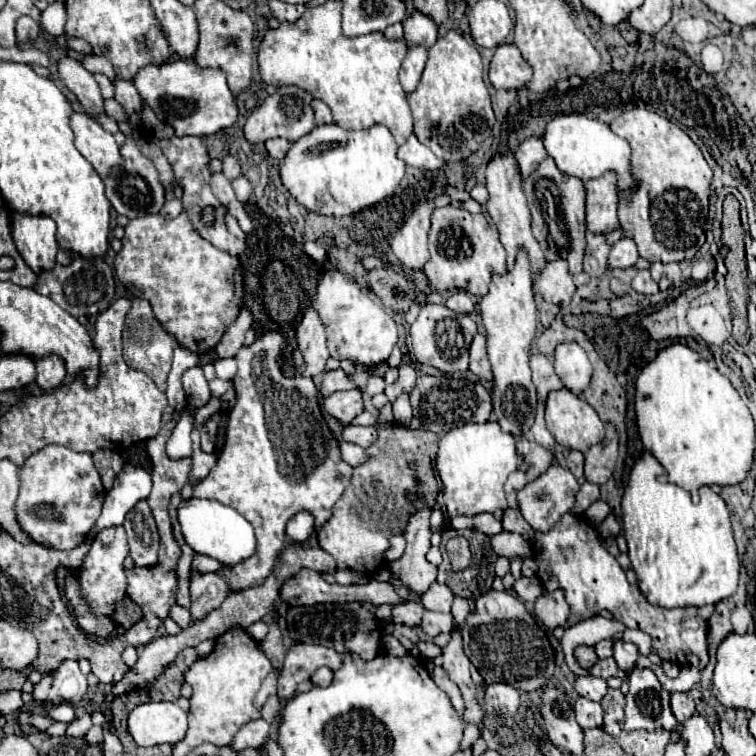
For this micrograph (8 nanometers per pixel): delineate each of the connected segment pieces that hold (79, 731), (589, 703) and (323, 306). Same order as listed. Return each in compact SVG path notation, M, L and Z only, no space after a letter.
M85 714L85 716L81 716L81 718L77 718L77 720L73 720L73 722L69 724L67 736L77 736L77 738L81 738L89 728L91 728L91 716Z
M577 698L573 710L575 710L575 716L577 716L577 724L583 730L603 726L603 708L601 708L599 702L593 702L593 700L587 700L587 698Z
M329 268L321 278L311 306L317 306L317 312L325 322L327 346L331 356L337 360L349 358L365 366L381 364L389 358L393 346L397 344L397 324L393 310L381 304L372 292L365 292L335 268Z

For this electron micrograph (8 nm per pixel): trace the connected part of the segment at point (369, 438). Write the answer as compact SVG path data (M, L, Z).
M349 424L343 430L343 440L369 448L377 440L377 430L375 430L375 426L351 426Z

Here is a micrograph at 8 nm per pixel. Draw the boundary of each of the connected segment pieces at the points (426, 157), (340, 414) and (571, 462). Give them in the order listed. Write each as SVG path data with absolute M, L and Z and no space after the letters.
M411 136L409 142L405 142L405 146L399 146L399 158L405 160L409 166L421 168L421 170L439 170L445 164L415 136Z
M347 390L347 392L333 392L325 398L325 410L335 416L339 422L349 424L355 416L363 412L363 396L361 390Z
M571 450L569 452L569 456L567 456L567 468L573 472L573 476L577 478L577 480L585 480L583 478L583 462L585 462L585 458L583 458L583 454L581 452L577 452L577 450Z

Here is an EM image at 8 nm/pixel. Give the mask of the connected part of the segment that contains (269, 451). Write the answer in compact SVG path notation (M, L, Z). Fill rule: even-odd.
M271 330L259 336L253 344L241 346L239 352L235 354L235 360L239 364L239 372L233 380L237 390L237 404L229 412L225 446L209 476L193 488L195 498L209 498L225 506L231 506L239 514L243 514L255 528L257 554L253 554L253 558L247 558L243 564L231 568L229 575L231 592L253 588L265 582L283 550L285 524L297 512L305 510L313 514L315 528L319 530L331 518L331 510L345 492L345 488L349 486L353 474L353 468L341 458L339 440L333 436L321 414L313 378L309 376L287 378L281 374L279 350L283 342L285 336L279 330Z

